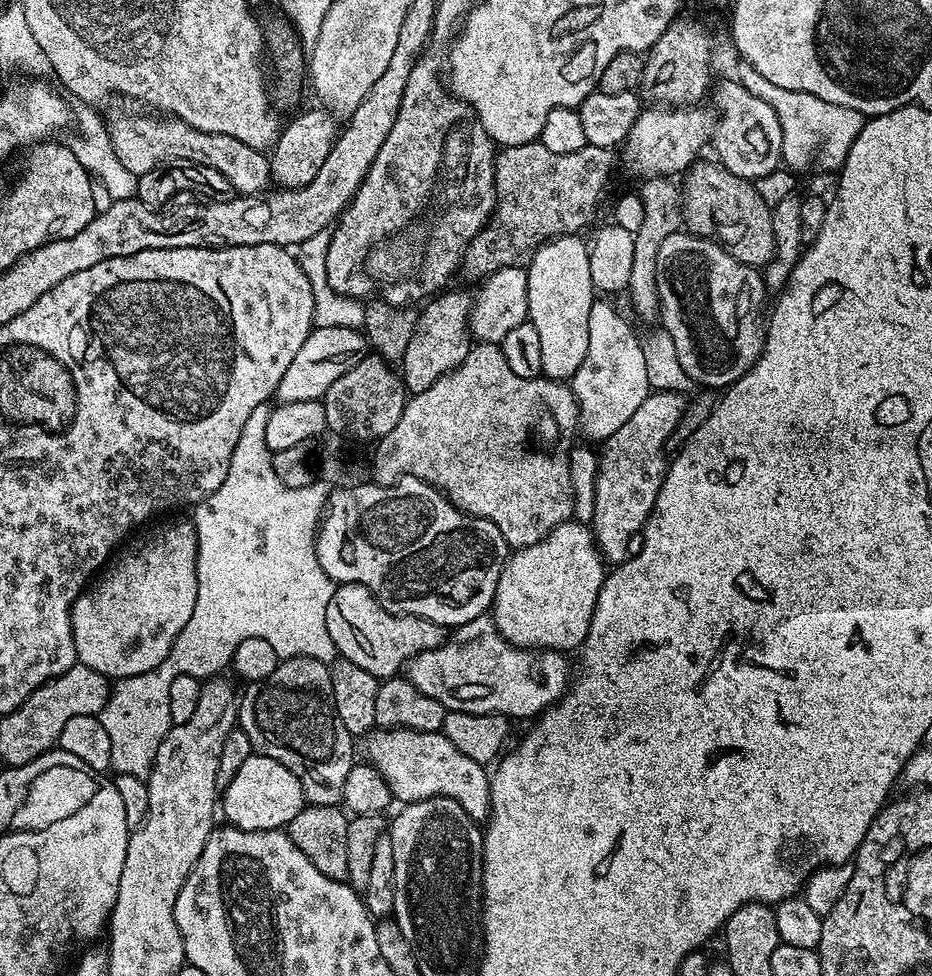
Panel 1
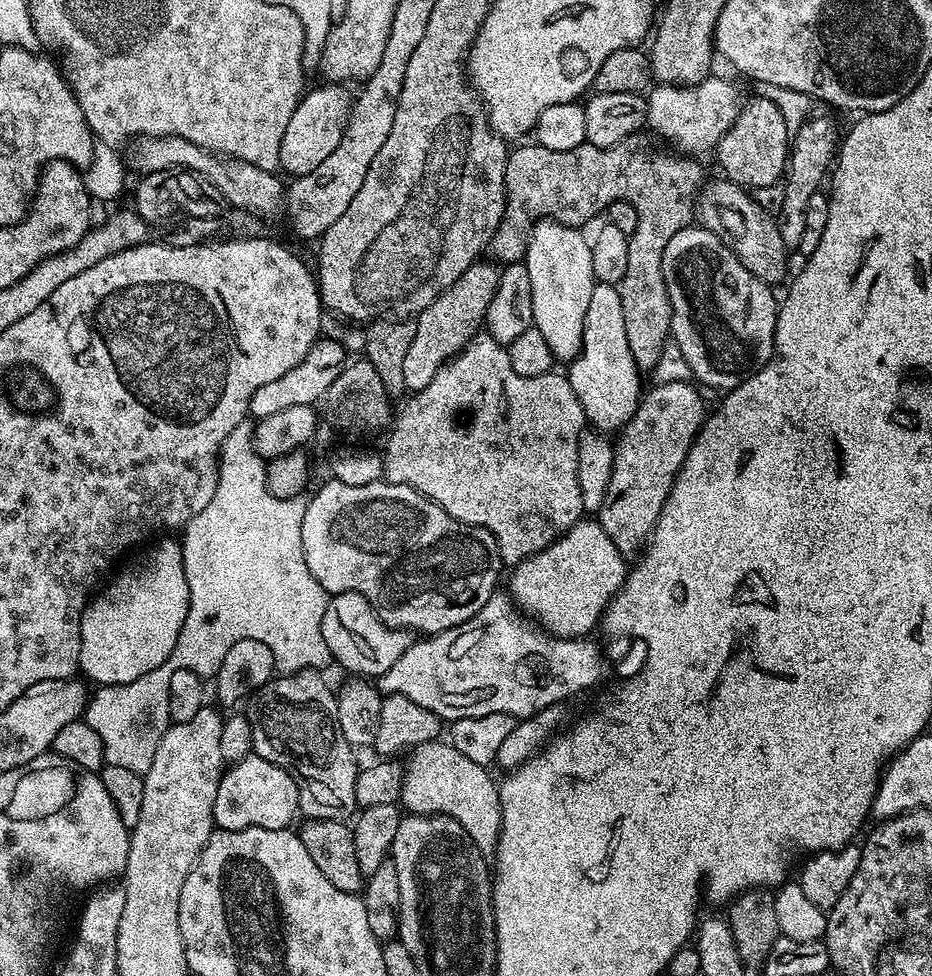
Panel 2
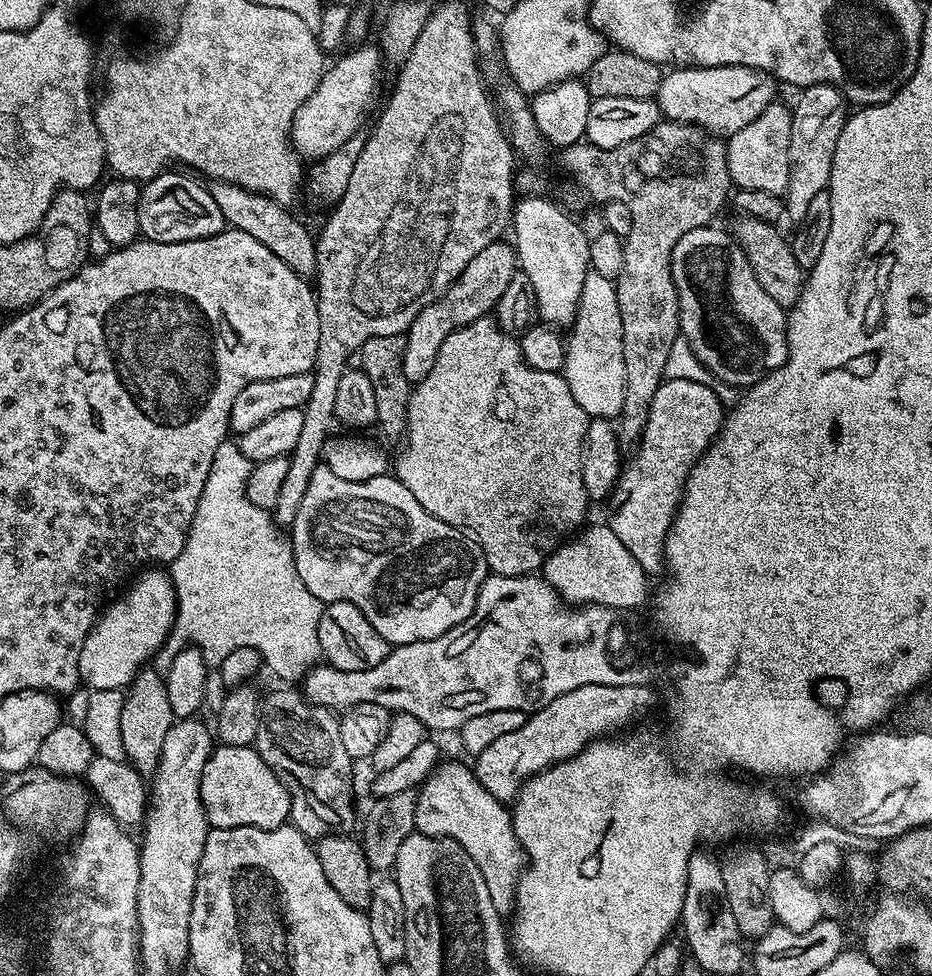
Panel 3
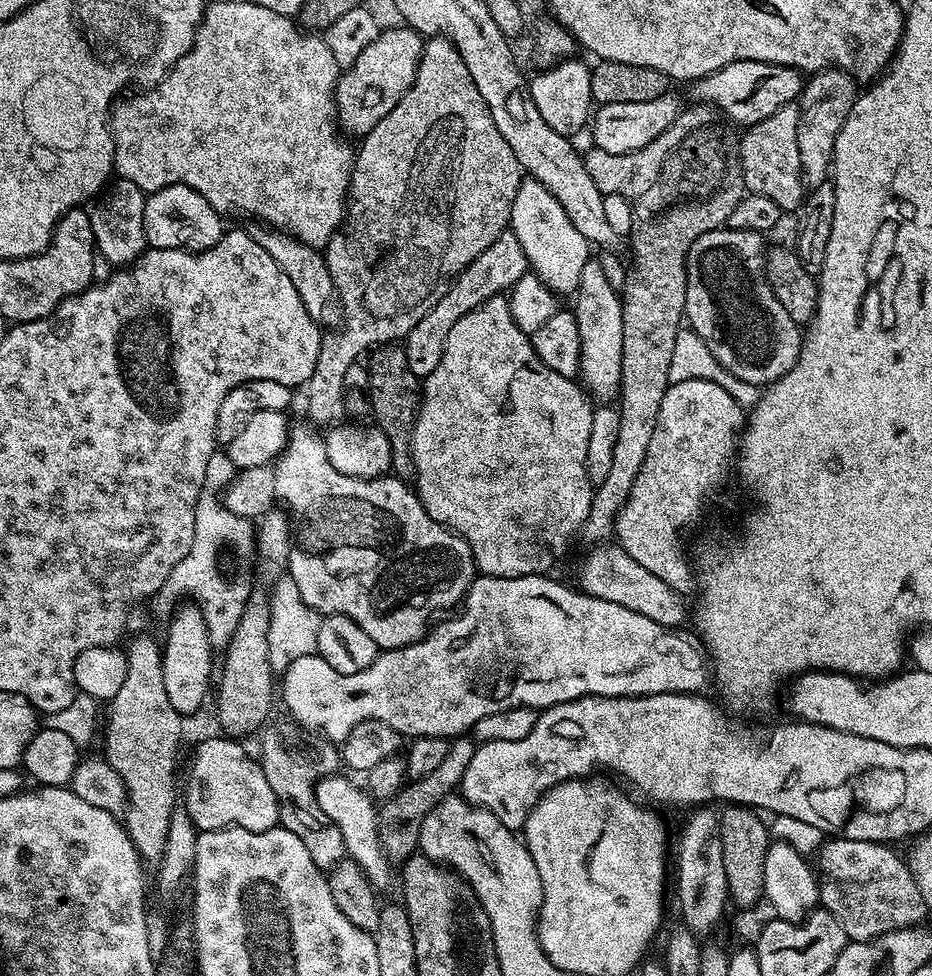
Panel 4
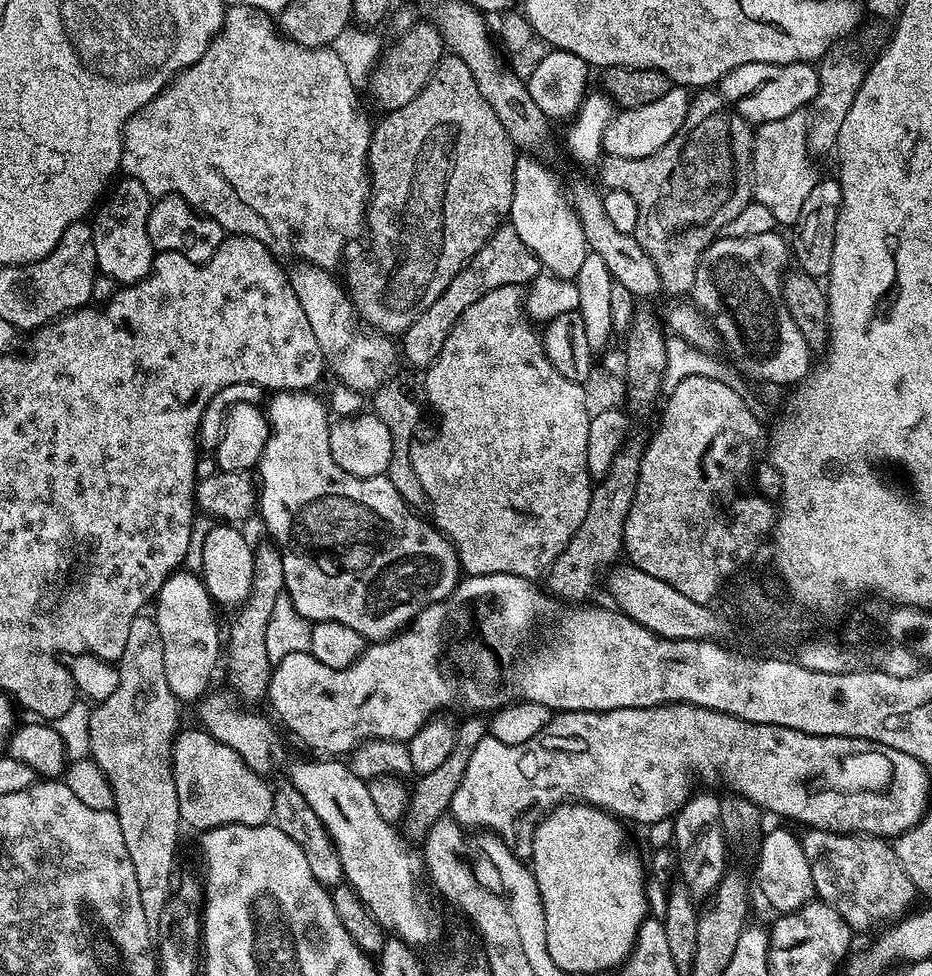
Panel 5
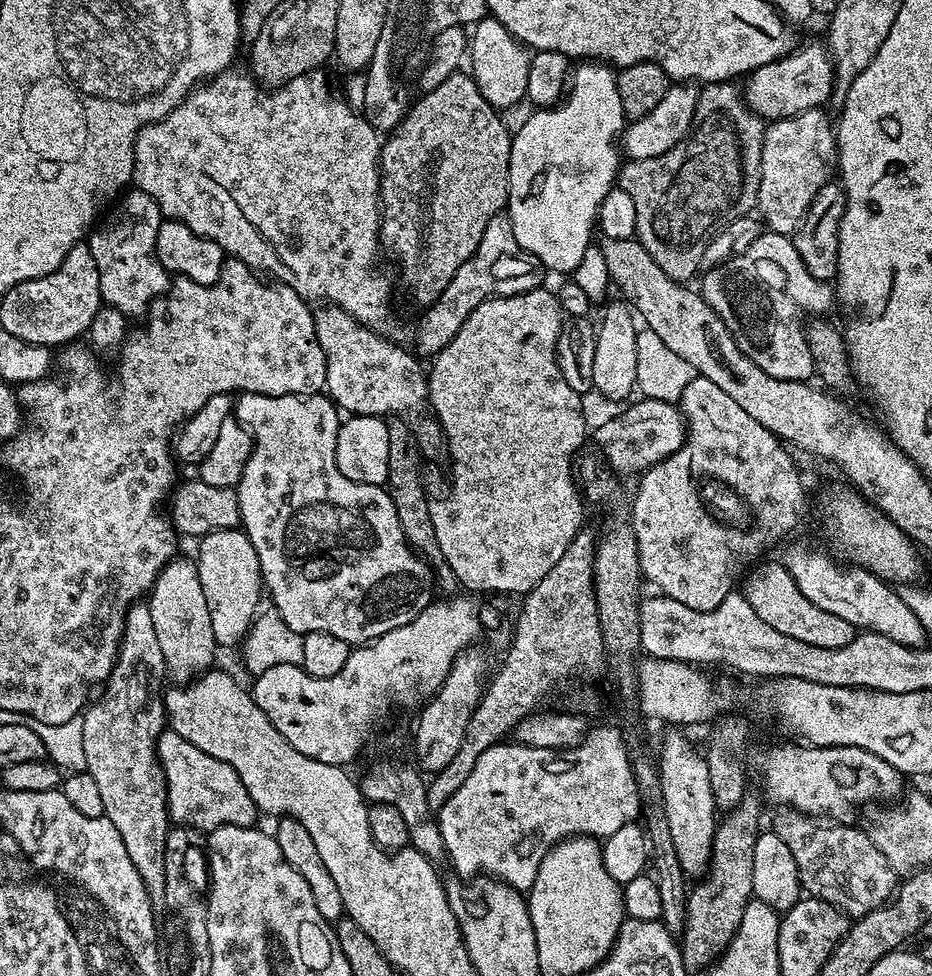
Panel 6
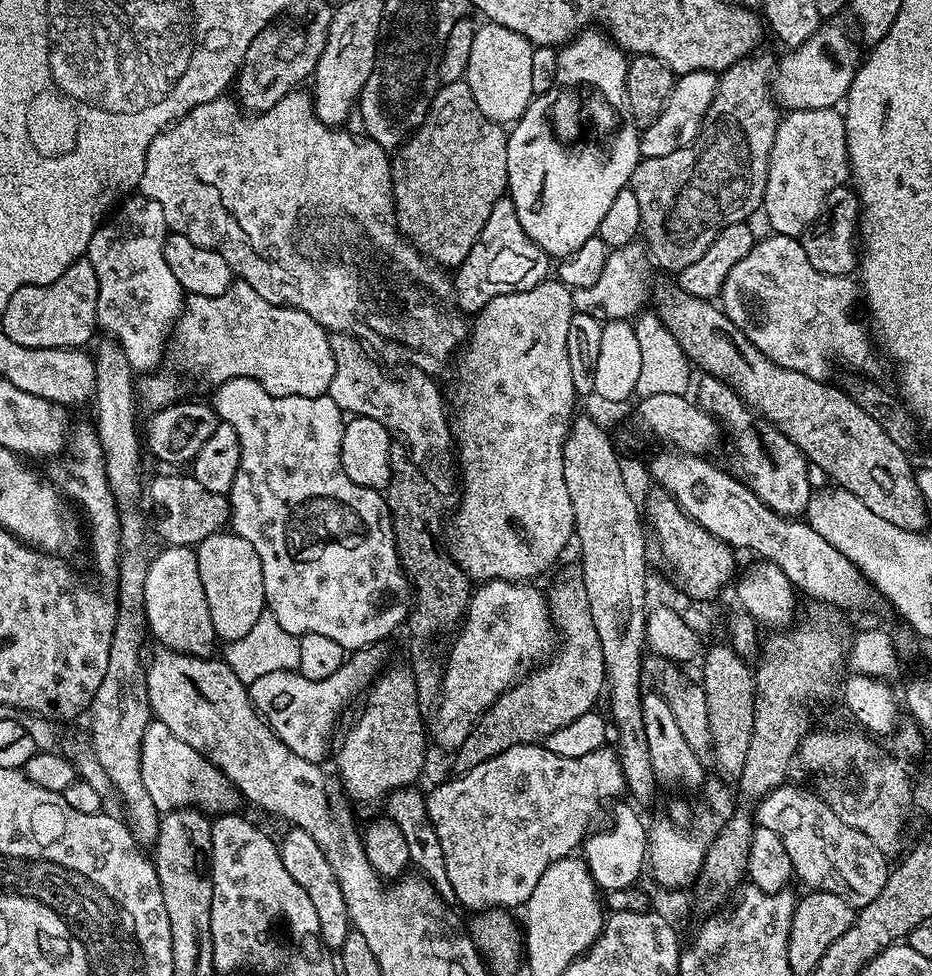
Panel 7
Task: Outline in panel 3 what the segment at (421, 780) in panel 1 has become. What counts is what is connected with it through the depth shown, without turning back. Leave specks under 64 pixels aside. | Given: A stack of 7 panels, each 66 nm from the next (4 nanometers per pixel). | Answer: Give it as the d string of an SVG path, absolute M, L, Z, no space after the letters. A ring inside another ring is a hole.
M444 762L433 769L416 798L416 831L458 842L458 846L474 858L474 866L482 870L486 890L490 890L494 906L501 914L513 911L516 884L522 875L522 849L514 834L512 813L501 800L490 794L490 790L486 790L486 786L482 786L482 782L478 782L469 765L467 768L464 764Z

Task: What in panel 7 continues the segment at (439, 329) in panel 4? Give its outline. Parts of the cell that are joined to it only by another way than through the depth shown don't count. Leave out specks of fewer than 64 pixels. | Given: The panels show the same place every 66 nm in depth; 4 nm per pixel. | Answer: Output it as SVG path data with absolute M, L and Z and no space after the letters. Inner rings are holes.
M512 199L494 202L490 218L486 218L486 226L482 226L482 234L478 234L478 242L474 242L470 254L466 254L460 267L455 269L456 306L465 314L475 314L484 309L486 302L502 294L530 290L549 275L548 264L548 255L528 237L526 230L522 230L522 222L518 222Z

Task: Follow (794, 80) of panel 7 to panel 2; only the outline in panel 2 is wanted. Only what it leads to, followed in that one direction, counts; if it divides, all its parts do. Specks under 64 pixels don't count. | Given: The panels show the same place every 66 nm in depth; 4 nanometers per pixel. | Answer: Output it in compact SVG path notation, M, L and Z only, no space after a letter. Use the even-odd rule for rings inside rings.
M709 75L708 79L697 84L657 83L647 93L647 127L652 127L662 139L669 140L673 144L669 145L677 153L697 154L696 152L704 152L707 148L708 151L715 149L726 130L734 126L742 107L740 88L716 75Z

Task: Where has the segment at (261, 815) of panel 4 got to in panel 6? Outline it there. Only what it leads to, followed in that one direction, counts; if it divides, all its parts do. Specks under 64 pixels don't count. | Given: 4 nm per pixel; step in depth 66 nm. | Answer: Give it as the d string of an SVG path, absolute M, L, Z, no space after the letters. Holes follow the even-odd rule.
M171 730L161 733L156 752L165 776L168 813L177 825L198 828L207 834L227 824L250 828L257 823L254 798L242 784L242 778L238 778L234 766L206 754L206 750L200 750L194 742L186 742L186 738Z

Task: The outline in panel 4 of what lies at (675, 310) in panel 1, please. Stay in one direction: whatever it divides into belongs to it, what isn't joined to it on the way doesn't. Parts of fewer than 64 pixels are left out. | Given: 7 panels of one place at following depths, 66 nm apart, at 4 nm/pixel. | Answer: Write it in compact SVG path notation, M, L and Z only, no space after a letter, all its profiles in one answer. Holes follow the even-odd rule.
M715 228L699 236L688 251L686 266L686 302L684 315L689 329L706 344L710 354L742 380L759 386L773 384L798 362L802 343L802 328L796 324L771 289L765 268L765 237L742 228Z

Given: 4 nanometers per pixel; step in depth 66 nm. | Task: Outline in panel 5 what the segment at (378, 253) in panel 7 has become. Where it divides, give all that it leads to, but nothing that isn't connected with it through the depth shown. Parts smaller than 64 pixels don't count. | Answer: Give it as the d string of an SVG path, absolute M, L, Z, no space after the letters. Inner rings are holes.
M236 2L233 3L233 8L231 5L231 7L227 9L224 24L210 42L206 54L202 54L202 58L200 58L198 62L185 68L184 71L181 72L180 75L177 76L176 79L173 80L155 100L152 100L151 103L147 104L141 112L135 112L135 114L130 117L127 124L124 125L124 149L122 150L120 166L123 175L142 183L143 188L146 189L149 196L153 198L168 198L177 195L177 197L185 201L193 211L196 211L199 215L212 220L213 223L216 224L217 229L224 231L225 228L225 233L234 236L246 236L250 239L257 240L264 244L265 247L268 248L268 251L277 258L283 258L283 256L296 256L292 258L305 264L312 264L315 268L336 270L336 267L340 264L340 259L344 256L344 247L346 247L351 240L358 239L360 232L362 236L362 233L365 231L368 197L370 195L370 185L368 182L368 151L370 150L370 138L372 137L374 124L373 121L368 121L367 114L360 109L360 104L356 101L356 96L358 96L358 89L350 84L349 75L346 74L346 69L342 66L342 61L338 58L338 54L335 53L332 46L327 48L303 48L302 45L296 44L293 40L289 40L287 36L278 31L277 25L274 23L271 15L259 12L253 8L246 8L239 4L239 2Z

